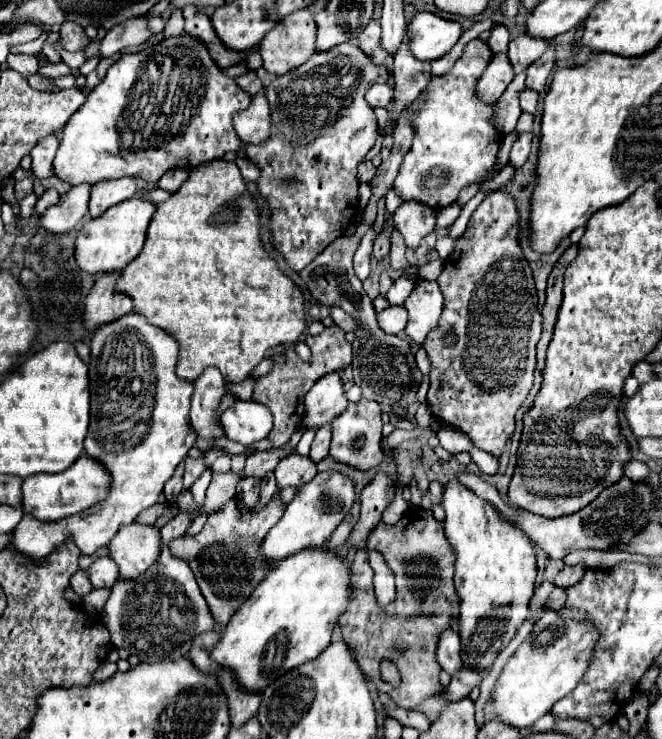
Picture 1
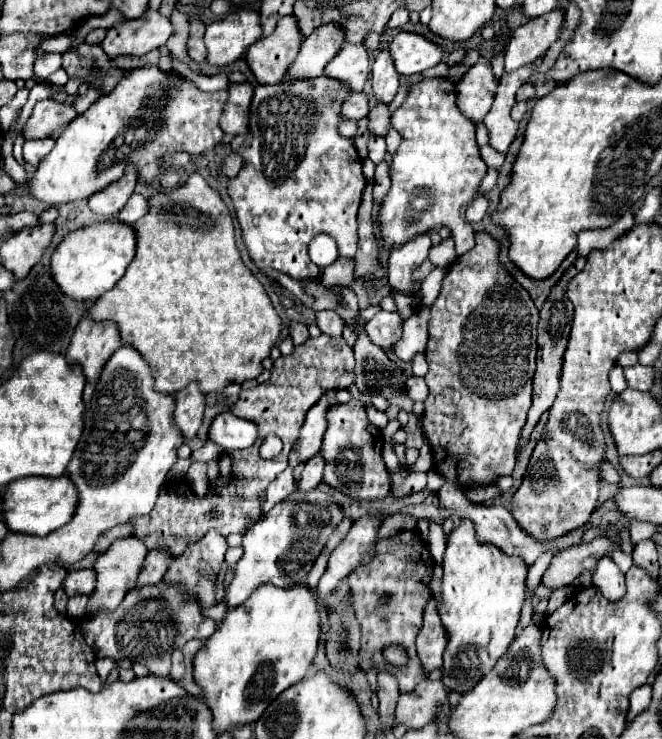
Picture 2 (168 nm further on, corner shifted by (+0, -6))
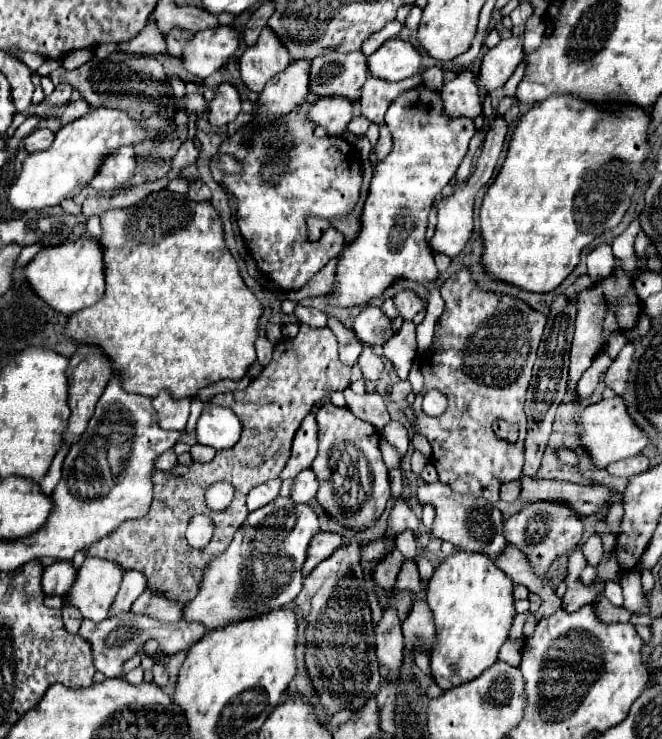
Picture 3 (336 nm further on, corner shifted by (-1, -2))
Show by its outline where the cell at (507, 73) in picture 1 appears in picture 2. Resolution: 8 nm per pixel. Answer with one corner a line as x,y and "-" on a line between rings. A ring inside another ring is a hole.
481,58
457,84
457,106
475,124
485,118
493,104
497,80
491,72
491,62

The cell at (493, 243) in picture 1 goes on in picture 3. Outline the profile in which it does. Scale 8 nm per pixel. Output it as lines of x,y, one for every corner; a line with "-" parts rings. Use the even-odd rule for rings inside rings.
470,266
444,280
440,294
446,308
436,324
432,348
420,354
424,388
414,402
416,422
412,432
424,434
432,444
432,464
438,470
440,482
458,494
484,498
494,504
498,502
500,486
522,474
524,402
546,316
514,296
482,290
472,278
-
430,388
448,396
448,410
438,418
426,416
420,408
422,396
-
498,420
518,426
518,440
514,444
494,434
492,424

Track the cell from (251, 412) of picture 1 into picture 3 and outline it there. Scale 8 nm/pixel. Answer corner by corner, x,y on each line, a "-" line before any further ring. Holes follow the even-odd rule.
206,404
196,424
196,438
200,444
216,450
234,446
242,436
242,424
238,416
222,406

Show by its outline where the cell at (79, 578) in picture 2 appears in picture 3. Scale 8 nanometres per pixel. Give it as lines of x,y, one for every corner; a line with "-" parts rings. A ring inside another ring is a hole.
54,562
44,568
42,586
44,594
68,594
72,584
76,582
78,570
70,562

